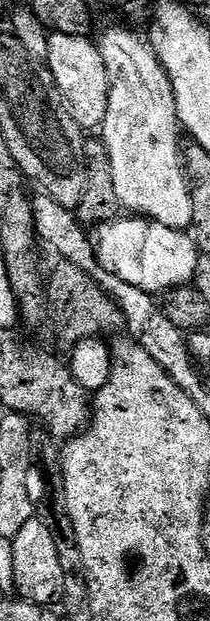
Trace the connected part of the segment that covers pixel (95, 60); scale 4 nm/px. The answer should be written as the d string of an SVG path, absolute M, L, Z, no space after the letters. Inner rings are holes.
M52 33L47 40L49 52L45 59L45 65L53 72L53 80L57 80L57 88L63 93L63 99L71 109L73 120L77 120L77 124L87 132L103 125L107 97L110 96L110 81L103 59L104 51L95 47L91 40L87 36Z

